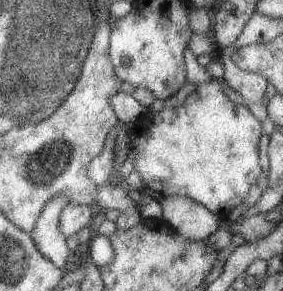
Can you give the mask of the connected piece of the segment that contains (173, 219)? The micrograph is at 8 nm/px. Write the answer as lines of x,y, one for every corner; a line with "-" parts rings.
144,190
143,195
149,195
159,202
163,220
173,227
173,231
187,240
193,242
207,240
212,233
219,229
222,222
203,204
198,204
191,198
161,195
150,190

